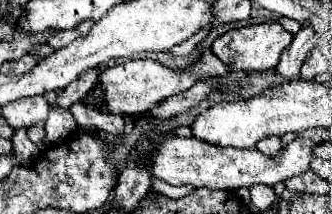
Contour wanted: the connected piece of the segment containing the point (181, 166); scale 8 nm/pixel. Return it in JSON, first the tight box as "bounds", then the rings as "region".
{"bounds":[148,136,314,190],"region":[[[168,136],[156,142],[156,154],[148,162],[152,176],[170,182],[172,186],[194,186],[194,188],[210,188],[210,190],[236,190],[250,188],[254,184],[274,186],[288,178],[300,176],[310,170],[314,140],[296,138],[286,144],[276,156],[266,156],[258,148],[224,148],[212,146],[208,142],[200,142],[198,138],[180,138]]]}

